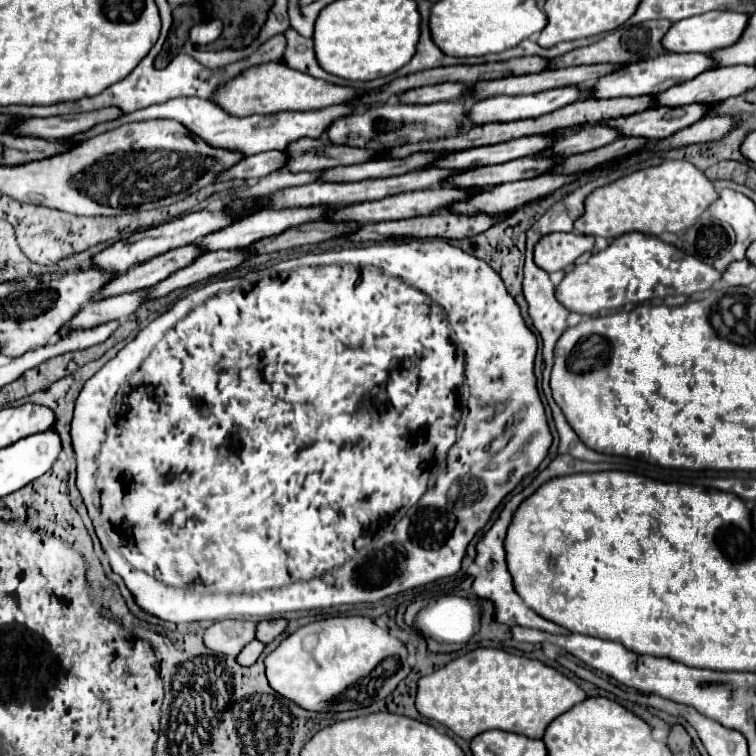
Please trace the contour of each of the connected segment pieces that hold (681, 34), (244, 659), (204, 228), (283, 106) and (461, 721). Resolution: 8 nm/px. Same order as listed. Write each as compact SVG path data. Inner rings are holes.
M708 11L690 19L682 19L674 23L662 37L662 47L668 53L710 53L718 47L728 47L730 43L736 43L738 35L742 35L742 27L746 27L746 19L748 15L730 11Z
M258 641L248 643L248 645L238 653L238 657L236 657L238 665L242 665L242 667L252 665L252 663L258 659L258 655L262 653L262 649L264 649L264 643L258 643Z
M226 207L222 211L198 211L198 213L190 213L184 217L178 217L174 221L162 223L158 227L150 227L144 231L138 231L134 235L130 235L128 239L120 239L114 245L102 249L100 253L96 253L92 257L92 267L100 269L100 271L108 271L108 273L126 273L130 267L144 263L146 259L152 259L154 255L162 255L166 251L172 251L174 247L184 247L194 243L196 239L200 239L202 235L208 235L210 231L218 231L222 227L228 227L232 221L236 221L234 217L226 215Z
M268 61L260 63L254 67L244 69L238 73L238 77L232 77L230 81L222 83L212 95L212 101L222 107L232 117L248 117L254 113L278 113L278 111L308 111L308 109L318 109L318 107L328 107L328 105L342 105L350 95L356 95L356 89L350 87L338 87L330 85L322 79L314 79L302 71L296 71L288 67L282 61Z
M474 649L418 681L416 709L468 741L490 729L542 739L552 719L584 699L586 693L574 681L540 661L502 649Z

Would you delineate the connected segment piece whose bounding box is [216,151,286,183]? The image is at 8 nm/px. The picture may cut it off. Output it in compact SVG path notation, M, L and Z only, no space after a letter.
M264 151L258 155L250 155L238 161L236 165L228 167L226 171L218 173L216 183L224 183L232 179L260 179L272 171L284 169L284 161L286 161L284 151Z

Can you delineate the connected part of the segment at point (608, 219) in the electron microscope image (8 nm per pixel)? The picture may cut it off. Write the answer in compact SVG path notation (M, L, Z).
M664 161L656 167L634 171L618 181L594 189L584 201L584 213L574 221L578 235L602 235L606 239L622 233L640 231L646 235L662 235L664 231L680 233L696 223L696 219L718 199L712 181L688 161Z

